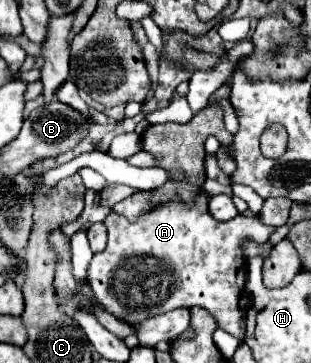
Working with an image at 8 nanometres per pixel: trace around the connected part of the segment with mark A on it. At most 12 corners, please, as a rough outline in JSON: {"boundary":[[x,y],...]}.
{"boundary":[[210,195],[104,219],[86,281],[138,325],[198,305],[244,339],[242,243]]}

